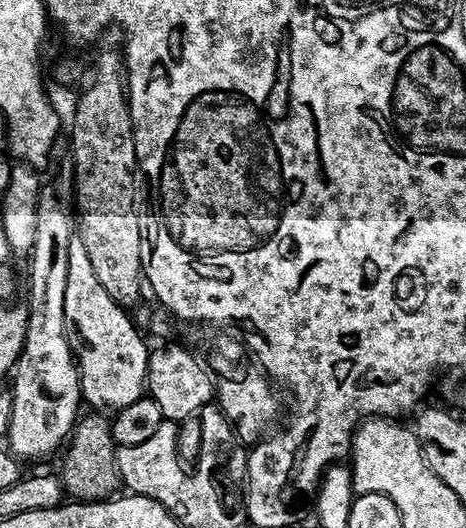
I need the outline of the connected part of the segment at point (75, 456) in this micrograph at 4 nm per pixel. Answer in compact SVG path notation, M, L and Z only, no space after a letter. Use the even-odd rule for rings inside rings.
M82 415L76 421L75 427L68 437L67 447L64 449L65 461L61 464L59 475L66 493L74 501L104 500L112 497L119 488L117 475L117 448L113 441L110 421L104 420L104 415ZM69 448L69 449L68 449ZM117 488L117 489L116 489Z

